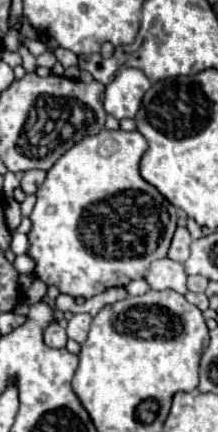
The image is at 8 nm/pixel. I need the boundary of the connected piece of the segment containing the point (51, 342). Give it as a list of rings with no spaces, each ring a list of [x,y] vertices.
[[[52,323],[52,325],[46,329],[46,333],[44,333],[44,341],[46,341],[48,347],[62,349],[62,347],[66,347],[68,337],[66,337],[66,331],[64,331],[58,323]]]

